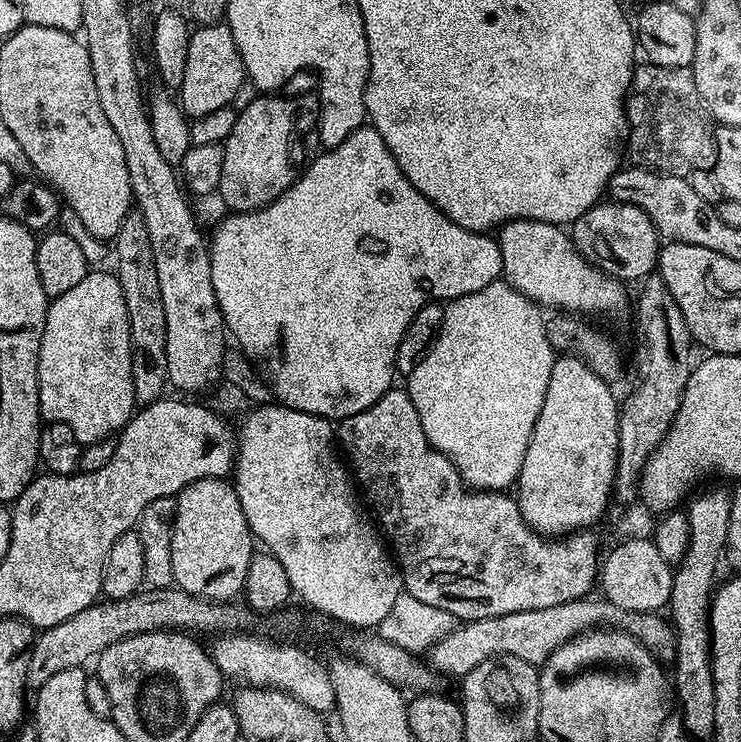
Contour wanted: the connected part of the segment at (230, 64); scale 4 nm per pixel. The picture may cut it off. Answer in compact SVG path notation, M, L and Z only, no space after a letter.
M227 23L197 27L189 38L186 70L178 91L178 103L185 116L195 118L229 107L243 84L246 84L244 63L238 54L238 46L234 46L234 34L230 34Z

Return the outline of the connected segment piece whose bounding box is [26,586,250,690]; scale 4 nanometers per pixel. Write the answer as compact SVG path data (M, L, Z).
M175 586L170 588L153 588L151 590L141 590L136 593L136 595L126 598L125 600L108 600L107 602L97 602L91 604L86 610L82 610L82 614L74 614L74 618L66 618L66 622L58 622L58 626L50 626L49 628L43 629L33 639L32 651L28 654L28 665L26 666L26 678L28 679L28 688L35 690L41 688L49 678L54 678L54 674L58 674L58 670L70 670L71 668L78 668L87 665L87 660L91 661L93 658L99 657L101 652L105 652L110 646L114 646L114 642L124 639L126 636L137 636L143 632L154 632L157 630L187 630L192 634L200 634L196 632L212 632L211 634L219 633L221 630L244 630L248 624L248 616L250 616L249 609L247 607L241 606L239 608L239 603L236 602L217 602L214 600L203 600L197 596L191 596L186 594L181 588Z

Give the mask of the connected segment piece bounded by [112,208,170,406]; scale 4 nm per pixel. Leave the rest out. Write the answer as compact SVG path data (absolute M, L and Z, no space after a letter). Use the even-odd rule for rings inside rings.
M134 208L123 219L119 233L112 246L116 248L114 268L122 286L128 321L130 322L130 342L132 343L132 377L134 378L134 398L137 405L152 404L169 391L166 370L166 310L163 309L158 270L155 269L154 252L147 233L146 220L139 209Z

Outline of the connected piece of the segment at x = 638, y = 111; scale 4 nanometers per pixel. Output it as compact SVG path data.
M639 63L633 69L632 93L625 103L629 122L629 161L665 176L689 177L717 161L716 123L698 92L691 68Z

